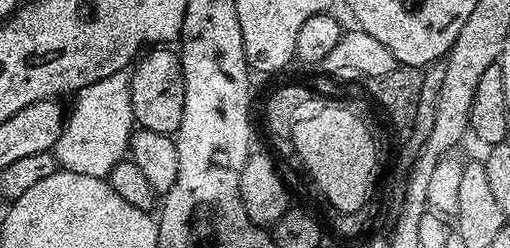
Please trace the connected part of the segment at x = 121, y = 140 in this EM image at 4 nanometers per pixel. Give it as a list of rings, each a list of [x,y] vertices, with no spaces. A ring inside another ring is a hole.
[[[113,73],[96,83],[86,85],[77,90],[74,99],[74,110],[71,113],[69,110],[60,131],[60,139],[52,150],[57,164],[72,173],[109,178],[116,163],[127,156],[130,135],[136,128],[130,98],[130,73]]]

